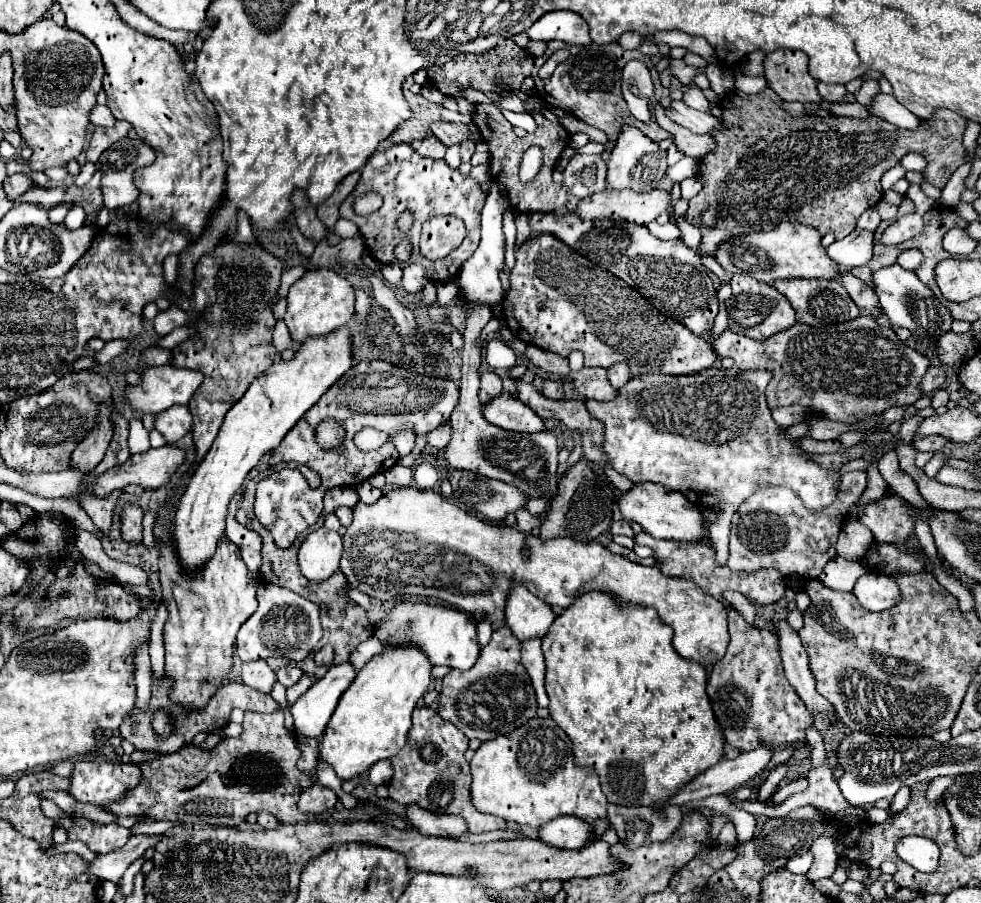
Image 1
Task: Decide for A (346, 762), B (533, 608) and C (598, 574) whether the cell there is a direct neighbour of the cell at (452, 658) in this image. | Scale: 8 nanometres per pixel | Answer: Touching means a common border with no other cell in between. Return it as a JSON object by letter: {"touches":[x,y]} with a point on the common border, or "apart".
{"A":{"touches":[416,648]},"B":"apart","C":{"touches":[465,611]}}

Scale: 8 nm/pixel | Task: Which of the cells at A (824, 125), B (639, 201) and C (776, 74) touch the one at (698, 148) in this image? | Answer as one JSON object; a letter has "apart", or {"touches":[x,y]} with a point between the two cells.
{"A":{"touches":[713,150]},"B":"apart","C":"apart"}

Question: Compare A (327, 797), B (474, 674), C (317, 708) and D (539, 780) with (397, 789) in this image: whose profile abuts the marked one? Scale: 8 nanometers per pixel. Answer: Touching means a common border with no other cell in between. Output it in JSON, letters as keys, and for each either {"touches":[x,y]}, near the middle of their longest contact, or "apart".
{"A":"apart","B":{"touches":[451,723]},"C":"apart","D":{"touches":[476,807]}}

